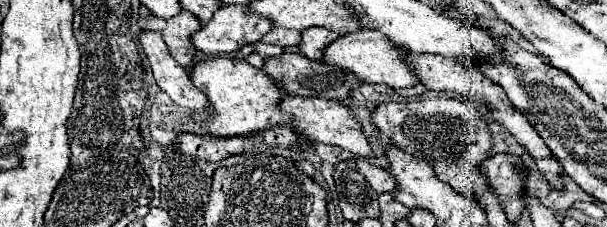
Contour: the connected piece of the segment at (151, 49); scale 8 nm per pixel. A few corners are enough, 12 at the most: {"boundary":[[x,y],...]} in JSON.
{"boundary":[[161,32],[139,42],[157,86],[179,106],[207,108],[207,96],[169,54]]}

